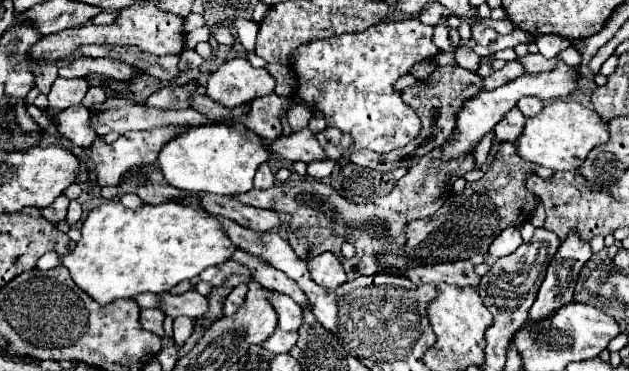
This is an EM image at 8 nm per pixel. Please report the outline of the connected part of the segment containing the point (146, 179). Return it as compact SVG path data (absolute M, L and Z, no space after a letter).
M144 164L144 166L134 166L120 178L118 184L120 192L132 192L138 194L146 204L164 204L164 202L178 202L186 196L188 192L176 190L164 180L164 174L158 164Z

